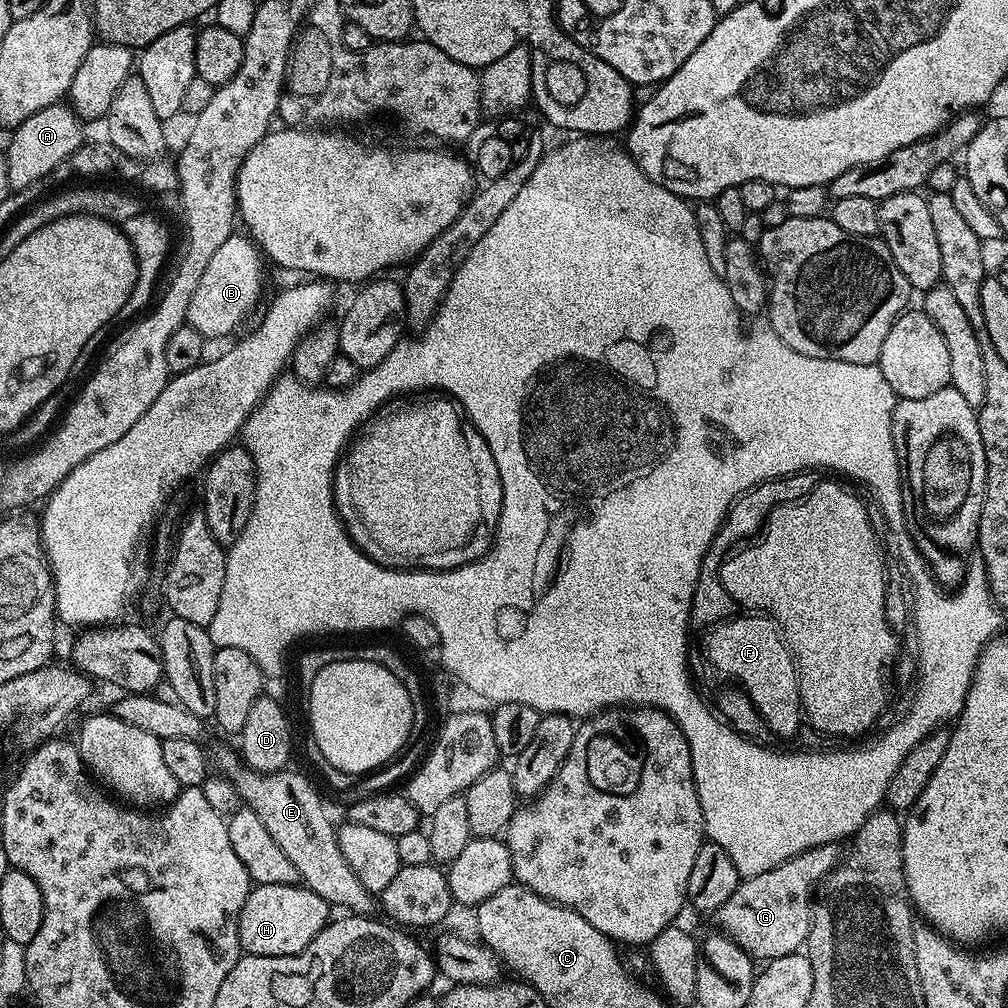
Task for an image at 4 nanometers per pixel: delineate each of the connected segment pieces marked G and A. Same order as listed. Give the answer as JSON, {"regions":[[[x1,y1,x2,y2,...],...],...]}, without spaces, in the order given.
{"regions":[[[839,843,823,844,774,866,774,870,766,870,766,874,741,879,734,894,730,894,730,898,726,898,723,906,714,913,714,920,720,923,719,931,730,937,742,951,747,952,756,962,767,962,774,958,782,958,791,952,801,951,805,947,808,931,812,925,814,888,812,892,811,884,819,885,828,873,840,863,841,859,842,848]],[[61,102,46,106,46,110,38,110,38,114,30,114,26,122,22,122,11,133,12,141,6,145,10,162,10,186,13,190,31,188,39,185,43,176,51,177,58,165,68,159,85,143,85,125,72,107]]]}

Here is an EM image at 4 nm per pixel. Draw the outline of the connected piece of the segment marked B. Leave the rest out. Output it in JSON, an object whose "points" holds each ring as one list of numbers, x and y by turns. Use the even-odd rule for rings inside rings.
{"points":[[233,234,226,238,226,242,222,242,222,246,218,246,214,258,210,258,210,266,206,266,206,274,202,274,202,282,198,282,194,290,194,298,190,298,187,323,206,338,230,335,255,310,260,300,260,291,264,288,264,268,260,265,262,253,247,235,244,236]]}

